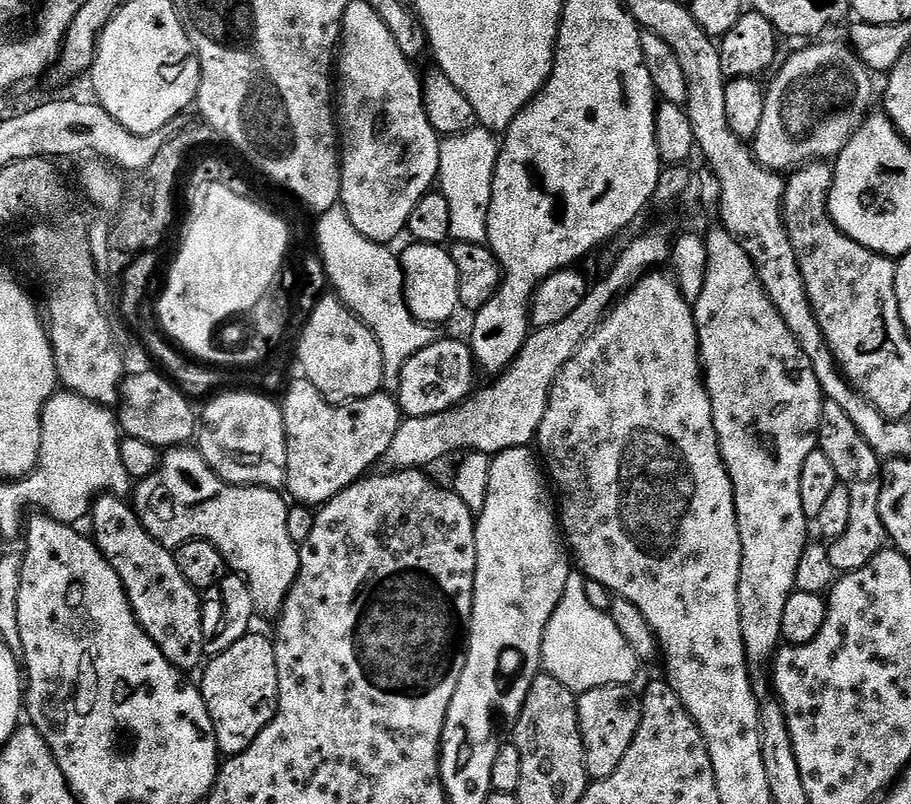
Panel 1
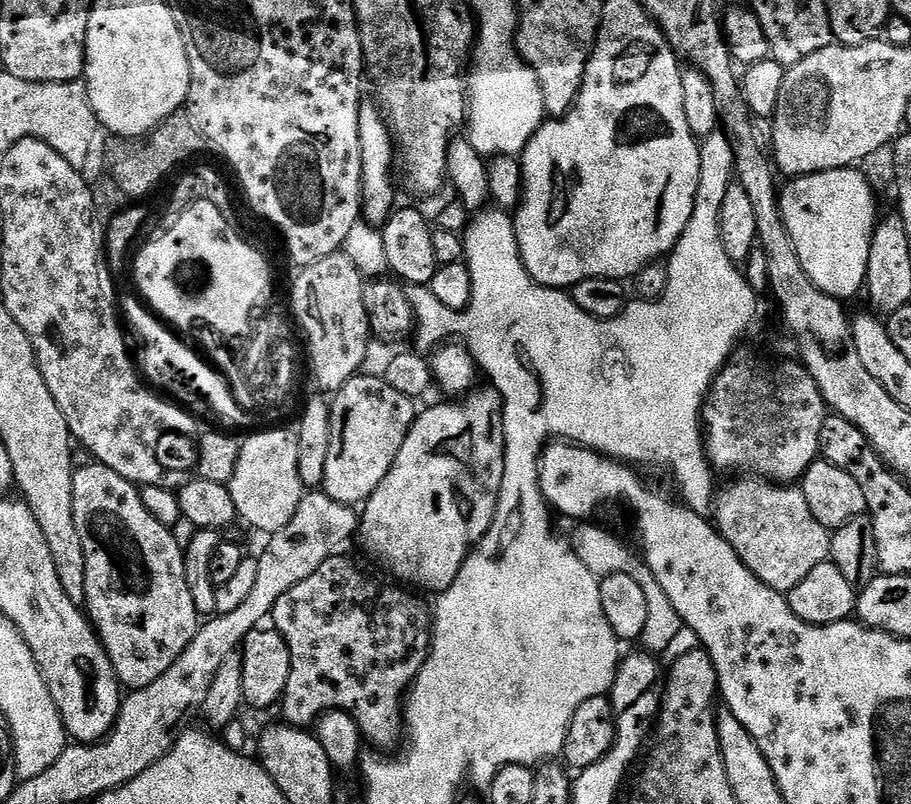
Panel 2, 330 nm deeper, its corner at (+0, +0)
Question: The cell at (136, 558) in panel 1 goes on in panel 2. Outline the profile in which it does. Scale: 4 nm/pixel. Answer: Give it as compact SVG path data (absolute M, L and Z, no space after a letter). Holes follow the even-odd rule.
M88 462L85 468L77 467L72 477L74 526L78 526L78 538L82 538L82 550L86 554L86 598L83 607L121 685L128 690L145 688L150 686L150 682L158 682L158 678L162 678L162 674L178 662L182 650L190 646L202 623L186 582L184 548L174 538L171 527L146 510L140 497L141 489L122 478L122 474L114 474L114 470L105 464Z

